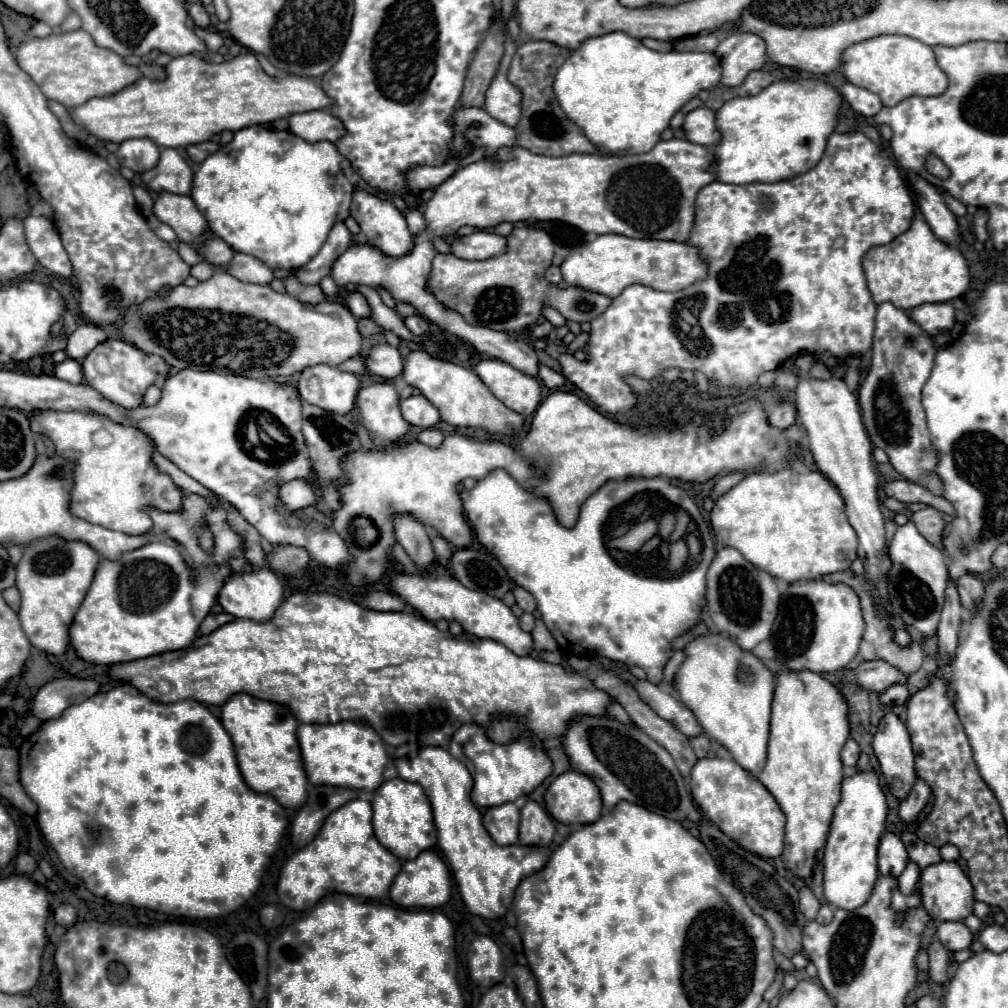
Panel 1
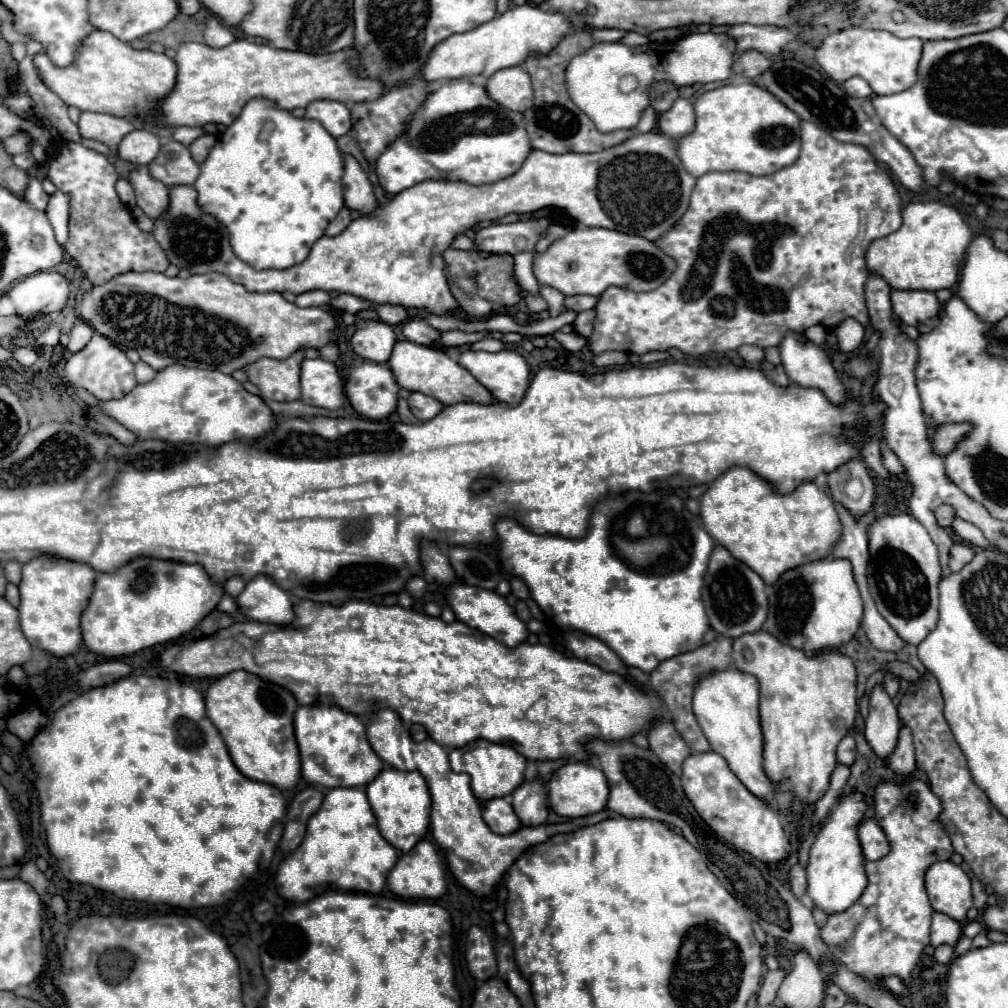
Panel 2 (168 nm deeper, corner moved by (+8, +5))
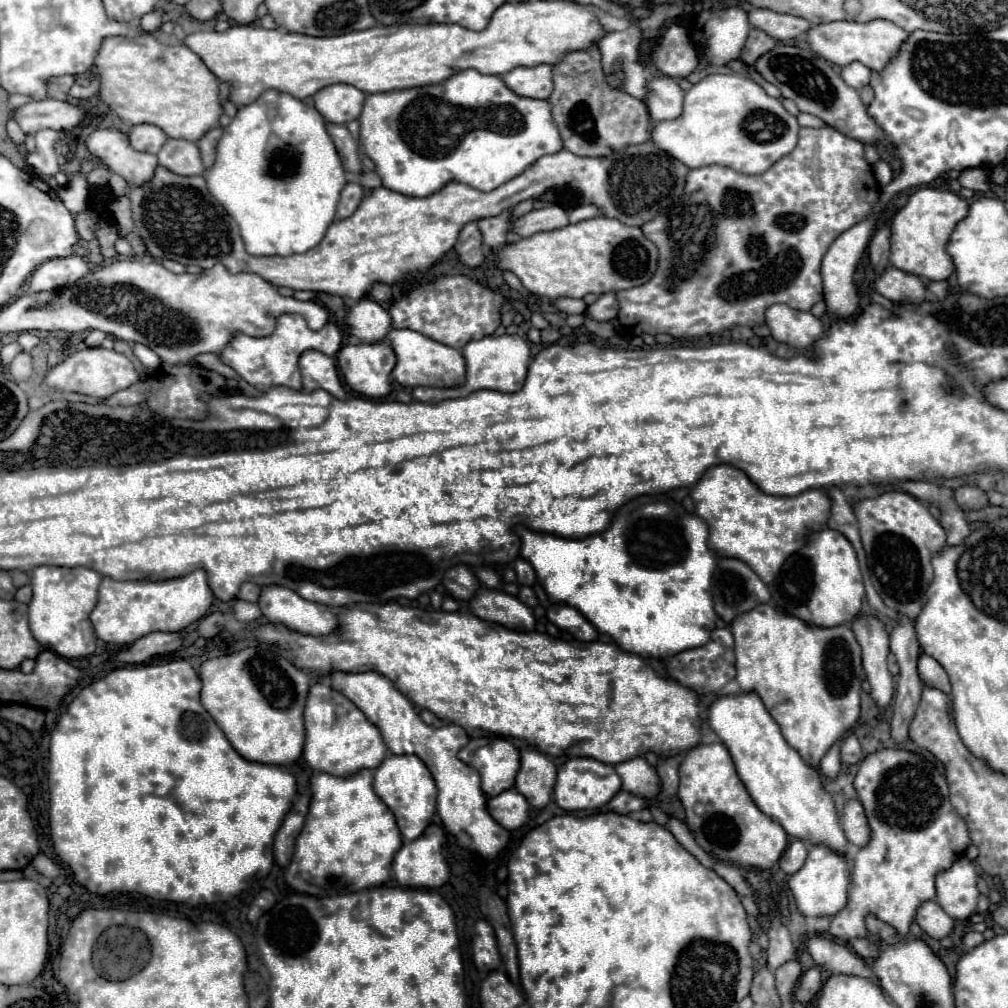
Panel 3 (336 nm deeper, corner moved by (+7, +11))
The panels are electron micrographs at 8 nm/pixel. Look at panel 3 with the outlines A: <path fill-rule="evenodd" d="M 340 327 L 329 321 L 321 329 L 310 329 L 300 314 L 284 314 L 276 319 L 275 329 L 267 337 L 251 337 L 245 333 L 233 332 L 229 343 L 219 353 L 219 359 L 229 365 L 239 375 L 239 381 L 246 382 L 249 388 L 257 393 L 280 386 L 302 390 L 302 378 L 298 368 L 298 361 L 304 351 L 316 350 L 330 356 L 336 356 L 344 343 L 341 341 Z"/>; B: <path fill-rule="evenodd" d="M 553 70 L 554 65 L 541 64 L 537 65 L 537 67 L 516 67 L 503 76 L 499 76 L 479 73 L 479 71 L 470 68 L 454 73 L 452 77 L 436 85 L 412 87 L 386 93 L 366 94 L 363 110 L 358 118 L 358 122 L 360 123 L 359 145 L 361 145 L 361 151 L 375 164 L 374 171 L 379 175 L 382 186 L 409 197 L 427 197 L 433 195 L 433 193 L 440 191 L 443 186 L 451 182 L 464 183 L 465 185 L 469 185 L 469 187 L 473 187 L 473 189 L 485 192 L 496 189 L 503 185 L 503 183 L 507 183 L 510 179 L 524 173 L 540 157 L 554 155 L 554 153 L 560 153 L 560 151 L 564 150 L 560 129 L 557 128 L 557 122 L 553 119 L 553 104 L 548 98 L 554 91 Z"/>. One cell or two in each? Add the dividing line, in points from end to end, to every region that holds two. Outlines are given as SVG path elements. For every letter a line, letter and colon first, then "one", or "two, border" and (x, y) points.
A: one
B: two, border (502, 76), (502, 80), (522, 96), (548, 98)

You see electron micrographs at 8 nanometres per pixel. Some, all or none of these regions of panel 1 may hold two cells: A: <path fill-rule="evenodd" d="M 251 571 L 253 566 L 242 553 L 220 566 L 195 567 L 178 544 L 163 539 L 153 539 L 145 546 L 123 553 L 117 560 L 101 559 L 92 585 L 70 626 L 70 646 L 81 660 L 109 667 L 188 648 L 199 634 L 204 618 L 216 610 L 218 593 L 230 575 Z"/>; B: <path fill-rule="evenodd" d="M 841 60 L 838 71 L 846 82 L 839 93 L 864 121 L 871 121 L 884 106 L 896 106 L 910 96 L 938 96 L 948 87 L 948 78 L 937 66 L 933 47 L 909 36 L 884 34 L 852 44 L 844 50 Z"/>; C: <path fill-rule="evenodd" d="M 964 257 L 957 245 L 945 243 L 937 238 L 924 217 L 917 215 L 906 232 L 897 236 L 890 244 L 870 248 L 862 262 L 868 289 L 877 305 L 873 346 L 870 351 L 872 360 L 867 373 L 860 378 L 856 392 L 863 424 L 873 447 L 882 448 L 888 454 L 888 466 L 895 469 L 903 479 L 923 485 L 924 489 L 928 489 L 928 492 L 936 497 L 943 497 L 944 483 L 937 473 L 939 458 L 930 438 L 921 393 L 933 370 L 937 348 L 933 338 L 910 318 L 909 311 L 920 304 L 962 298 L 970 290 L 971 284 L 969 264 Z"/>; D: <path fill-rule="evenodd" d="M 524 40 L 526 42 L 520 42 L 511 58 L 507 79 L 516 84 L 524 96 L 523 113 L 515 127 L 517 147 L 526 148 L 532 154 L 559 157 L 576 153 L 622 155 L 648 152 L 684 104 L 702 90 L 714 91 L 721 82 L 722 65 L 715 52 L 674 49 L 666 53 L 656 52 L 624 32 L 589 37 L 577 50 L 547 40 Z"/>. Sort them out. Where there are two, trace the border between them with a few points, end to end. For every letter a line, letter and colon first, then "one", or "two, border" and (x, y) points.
A: one
B: two, border (846, 81), (873, 91), (884, 105)
C: two, border (876, 304), (888, 300), (897, 307), (908, 311)
D: two, border (573, 50), (555, 74), (553, 92), (561, 109), (600, 151)

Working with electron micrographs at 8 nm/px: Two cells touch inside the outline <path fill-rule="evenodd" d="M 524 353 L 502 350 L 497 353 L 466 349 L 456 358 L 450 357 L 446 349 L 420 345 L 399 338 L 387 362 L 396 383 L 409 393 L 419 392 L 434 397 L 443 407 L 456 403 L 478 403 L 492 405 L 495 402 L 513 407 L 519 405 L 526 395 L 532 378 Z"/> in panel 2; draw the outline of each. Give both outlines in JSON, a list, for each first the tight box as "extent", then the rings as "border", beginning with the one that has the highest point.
[{"extent":[387,338,496,407],"border":[[[399,338],[394,344],[387,366],[401,389],[407,389],[409,393],[419,392],[434,397],[444,405],[443,407],[456,405],[456,403],[492,405],[496,402],[490,391],[479,383],[470,371],[459,365],[456,358],[450,357],[444,348],[435,349],[433,346],[420,345],[420,343]]]},{"extent":[456,349,532,408],"border":[[[466,349],[456,357],[456,360],[459,365],[470,371],[470,374],[490,391],[495,401],[513,408],[524,399],[532,380],[530,377],[531,370],[528,369],[529,364],[525,360],[524,353],[520,354],[517,351],[504,349],[497,353],[490,353],[488,351]]]}]

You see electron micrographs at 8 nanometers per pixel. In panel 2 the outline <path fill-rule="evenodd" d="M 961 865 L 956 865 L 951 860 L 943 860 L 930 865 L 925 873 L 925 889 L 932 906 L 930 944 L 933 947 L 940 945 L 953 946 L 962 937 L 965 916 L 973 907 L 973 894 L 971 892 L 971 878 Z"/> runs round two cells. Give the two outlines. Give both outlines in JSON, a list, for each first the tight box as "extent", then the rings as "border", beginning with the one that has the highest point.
[{"extent":[925,860,973,923],"border":[[[951,860],[930,865],[925,873],[925,889],[934,912],[965,923],[965,916],[973,907],[973,894],[971,878],[960,866]]]},{"extent":[930,913,963,947],"border":[[[932,913],[930,928],[930,944],[933,947],[940,945],[953,946],[962,937],[963,922],[958,922],[944,915],[944,913]]]}]

